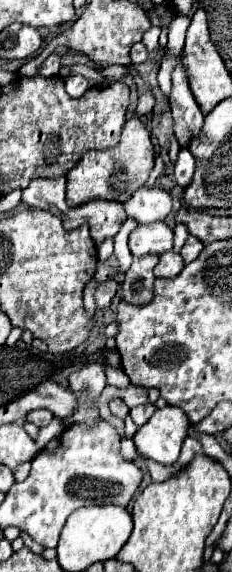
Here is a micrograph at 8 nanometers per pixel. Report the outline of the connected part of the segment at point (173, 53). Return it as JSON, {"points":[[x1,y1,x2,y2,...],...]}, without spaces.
{"points":[[178,16,174,18,172,26,170,26,170,32,168,32,168,44,164,48,164,58,162,58,162,64,160,64,160,72,158,72,158,84,160,84,160,90,168,102,170,98,170,86,172,86,172,70,176,68,178,64,178,58,182,54,182,48,184,48,184,34,186,34,186,26,190,24,190,18,188,16]]}

